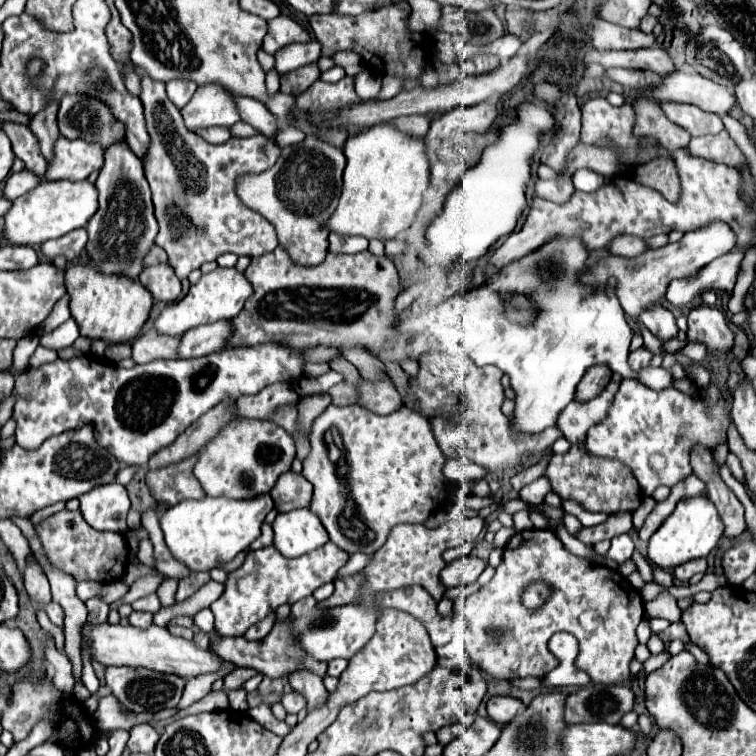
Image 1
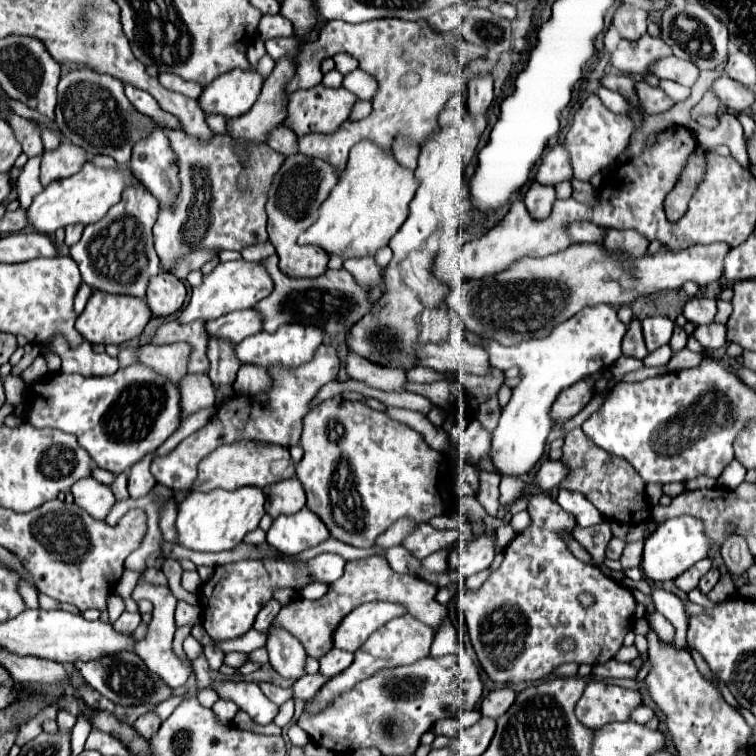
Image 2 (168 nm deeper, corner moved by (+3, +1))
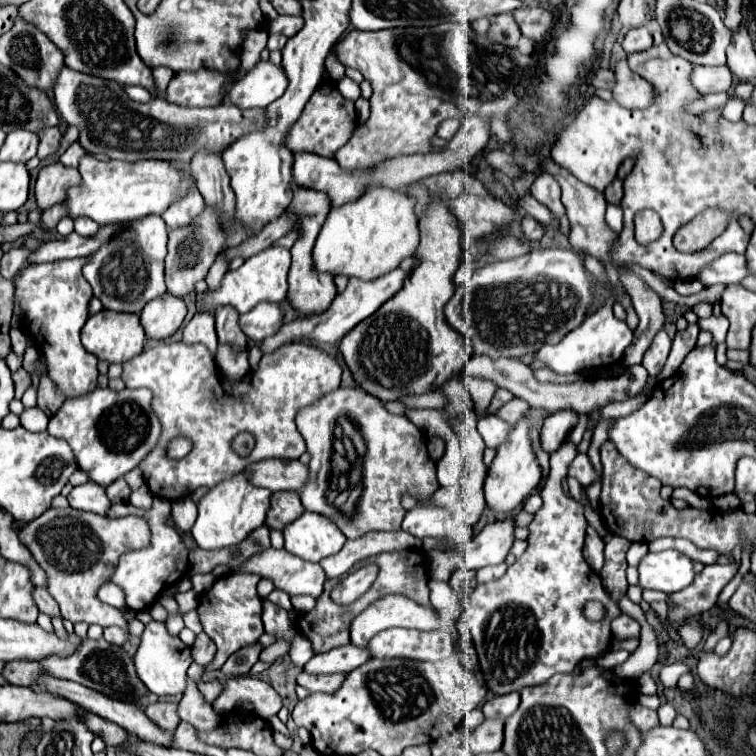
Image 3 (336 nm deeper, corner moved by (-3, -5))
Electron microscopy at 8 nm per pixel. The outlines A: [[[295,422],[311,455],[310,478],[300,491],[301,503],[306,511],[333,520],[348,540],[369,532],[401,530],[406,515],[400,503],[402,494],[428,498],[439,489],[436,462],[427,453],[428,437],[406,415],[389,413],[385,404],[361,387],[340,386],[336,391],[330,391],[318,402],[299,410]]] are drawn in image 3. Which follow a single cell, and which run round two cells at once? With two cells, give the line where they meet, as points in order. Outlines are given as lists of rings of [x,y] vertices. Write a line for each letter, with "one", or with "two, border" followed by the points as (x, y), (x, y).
A: one

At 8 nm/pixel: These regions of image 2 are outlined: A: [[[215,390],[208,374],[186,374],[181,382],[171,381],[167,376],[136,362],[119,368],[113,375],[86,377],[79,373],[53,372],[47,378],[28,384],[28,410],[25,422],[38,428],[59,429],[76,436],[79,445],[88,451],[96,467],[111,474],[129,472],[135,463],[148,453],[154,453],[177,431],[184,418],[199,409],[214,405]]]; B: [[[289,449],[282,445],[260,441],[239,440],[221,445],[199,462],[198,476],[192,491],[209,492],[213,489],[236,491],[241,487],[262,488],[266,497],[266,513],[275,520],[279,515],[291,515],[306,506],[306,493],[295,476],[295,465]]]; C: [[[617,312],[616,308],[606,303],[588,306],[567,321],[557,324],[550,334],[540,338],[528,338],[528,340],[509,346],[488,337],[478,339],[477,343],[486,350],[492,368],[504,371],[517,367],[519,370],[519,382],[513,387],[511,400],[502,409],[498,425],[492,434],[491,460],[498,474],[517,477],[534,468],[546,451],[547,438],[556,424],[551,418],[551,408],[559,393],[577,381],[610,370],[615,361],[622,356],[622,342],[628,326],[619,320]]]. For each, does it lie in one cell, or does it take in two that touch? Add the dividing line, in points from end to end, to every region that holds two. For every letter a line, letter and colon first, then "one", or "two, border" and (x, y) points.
A: two, border (181, 382), (179, 389), (181, 392), (181, 416), (183, 418)
B: two, border (294, 475), (278, 481), (262, 488)
C: one

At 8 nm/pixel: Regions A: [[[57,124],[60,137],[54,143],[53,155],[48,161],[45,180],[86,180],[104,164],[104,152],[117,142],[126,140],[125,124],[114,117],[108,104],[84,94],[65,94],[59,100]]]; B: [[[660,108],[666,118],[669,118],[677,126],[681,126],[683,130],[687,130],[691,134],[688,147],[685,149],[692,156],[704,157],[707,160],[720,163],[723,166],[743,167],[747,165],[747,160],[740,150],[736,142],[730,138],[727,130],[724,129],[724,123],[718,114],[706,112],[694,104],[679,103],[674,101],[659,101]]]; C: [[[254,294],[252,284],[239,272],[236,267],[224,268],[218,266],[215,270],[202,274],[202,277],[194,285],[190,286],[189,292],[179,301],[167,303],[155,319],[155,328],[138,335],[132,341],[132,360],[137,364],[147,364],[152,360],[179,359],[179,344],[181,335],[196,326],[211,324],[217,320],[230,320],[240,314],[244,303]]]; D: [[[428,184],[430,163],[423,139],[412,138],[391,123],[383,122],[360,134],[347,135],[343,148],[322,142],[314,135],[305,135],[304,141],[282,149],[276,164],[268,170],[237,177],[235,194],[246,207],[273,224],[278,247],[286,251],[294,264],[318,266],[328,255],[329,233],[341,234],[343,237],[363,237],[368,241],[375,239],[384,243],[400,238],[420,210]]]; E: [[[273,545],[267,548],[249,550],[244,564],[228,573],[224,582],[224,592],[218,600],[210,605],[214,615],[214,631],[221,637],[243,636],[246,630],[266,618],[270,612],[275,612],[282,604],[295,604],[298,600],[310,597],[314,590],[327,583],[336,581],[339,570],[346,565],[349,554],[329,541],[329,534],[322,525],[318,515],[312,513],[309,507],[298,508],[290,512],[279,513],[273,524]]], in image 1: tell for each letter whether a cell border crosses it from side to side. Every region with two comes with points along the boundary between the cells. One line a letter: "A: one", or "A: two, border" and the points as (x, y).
A: two, border (60, 135), (68, 138), (81, 138), (98, 144), (104, 150)
B: two, border (723, 129), (714, 134), (691, 137)
C: two, border (154, 329), (158, 332), (180, 337)
D: two, border (343, 148), (346, 163), (339, 197), (332, 213), (322, 223), (328, 233)
E: two, border (329, 541), (295, 557), (287, 557), (272, 545)

